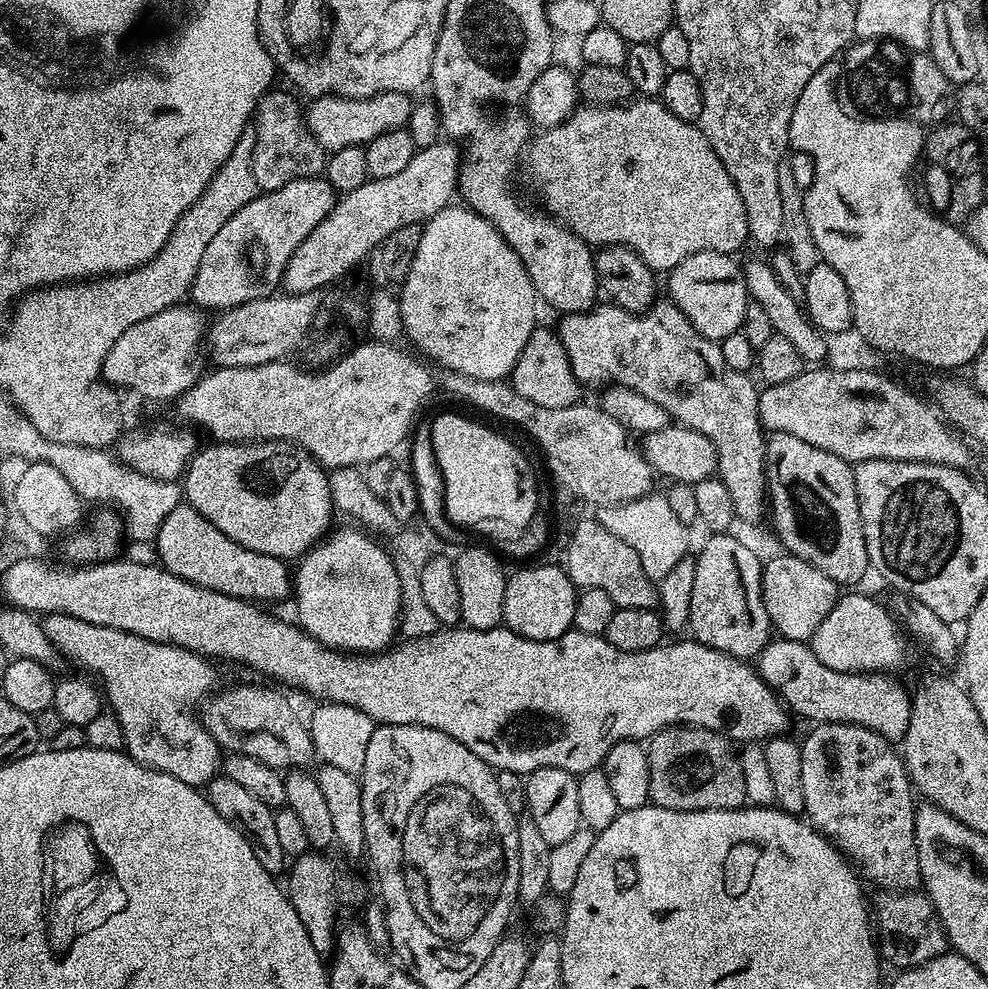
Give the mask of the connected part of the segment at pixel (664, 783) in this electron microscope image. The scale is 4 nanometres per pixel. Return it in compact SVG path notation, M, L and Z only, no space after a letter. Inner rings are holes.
M691 726L664 728L650 737L646 747L650 762L650 794L648 798L659 808L693 812L694 810L734 810L748 804L746 781L742 779L742 766L737 749L734 747L733 741L723 736L722 733Z

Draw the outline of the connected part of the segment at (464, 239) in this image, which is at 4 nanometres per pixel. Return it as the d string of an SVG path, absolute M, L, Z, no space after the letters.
M467 206L456 207L444 208L423 225L424 233L422 234L422 242L418 242L418 254L414 254L414 266L410 266L410 274L405 278L398 292L404 336L417 348L415 351L421 357L429 356L434 363L441 364L444 370L448 372L473 376L476 380L502 380L511 377L514 366L522 354L522 346L526 346L526 338L530 338L532 331L538 327L538 320L536 320L538 297L530 282L530 274L526 274L526 266L522 266L522 258L518 258L518 254L514 254L514 250L510 250L510 246L504 241L502 234L498 234L498 230L494 230L494 226L489 220L482 218L471 208Z

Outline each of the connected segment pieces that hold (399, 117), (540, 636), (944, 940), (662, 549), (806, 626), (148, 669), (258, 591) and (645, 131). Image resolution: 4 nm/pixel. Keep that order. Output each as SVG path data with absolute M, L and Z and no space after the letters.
M381 92L379 96L369 96L367 100L347 100L344 96L321 96L311 101L312 109L307 109L308 129L316 141L329 153L355 144L366 146L378 134L400 130L407 125L414 100L407 92Z
M540 564L537 568L520 568L506 579L503 627L531 640L557 640L572 628L577 595L578 588L563 567Z
M880 890L876 897L871 897L870 904L874 909L874 928L878 933L878 951L885 961L888 960L896 967L896 970L917 968L930 958L938 958L944 952L949 951L948 936L944 933L944 927L940 921L940 915L930 902L927 894L920 890Z
M649 494L624 504L609 504L601 507L599 512L598 519L602 526L634 548L642 562L642 568L653 582L666 578L671 568L678 566L678 562L689 555L689 525L678 522L674 510L670 510L667 495Z
M779 555L769 564L767 561L760 574L766 614L773 629L783 639L811 641L818 626L822 626L822 618L826 618L826 614L830 614L836 604L838 585L829 576L822 574L822 570L810 566L810 562L797 556Z
M65 612L47 613L42 623L65 661L73 660L85 668L80 670L93 672L88 674L102 685L107 707L114 710L122 726L124 752L131 760L170 774L191 788L203 789L217 776L222 768L222 749L204 729L197 709L192 709L217 687L217 665L209 657L173 644L150 642L123 630L94 626Z
M181 502L166 515L157 532L154 548L160 555L159 563L165 572L239 600L264 602L260 600L284 600L287 596L289 599L294 588L294 576L285 561L238 546L238 542L226 538L214 522L202 518L202 514L187 502Z
M636 98L627 106L577 107L559 126L541 131L531 141L526 154L526 164L527 160L534 178L534 184L545 204L543 204L543 207L549 215L555 216L560 223L567 225L574 234L578 234L578 238L582 238L590 246L620 245L623 248L629 248L656 274L671 272L685 258L699 252L710 251L736 254L736 251L744 243L749 243L746 207L743 206L738 188L731 180L730 174L724 169L724 165L719 161L719 158L715 156L714 150L707 144L706 138L700 133L697 125L674 118L674 114L670 114L670 110L665 108L659 99Z

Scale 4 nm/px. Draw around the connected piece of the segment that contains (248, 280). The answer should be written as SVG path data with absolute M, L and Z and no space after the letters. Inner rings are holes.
M320 176L298 178L273 192L260 192L206 246L202 262L198 262L198 274L194 274L191 303L201 310L227 310L273 295L281 287L294 250L330 214L337 199L337 192Z

